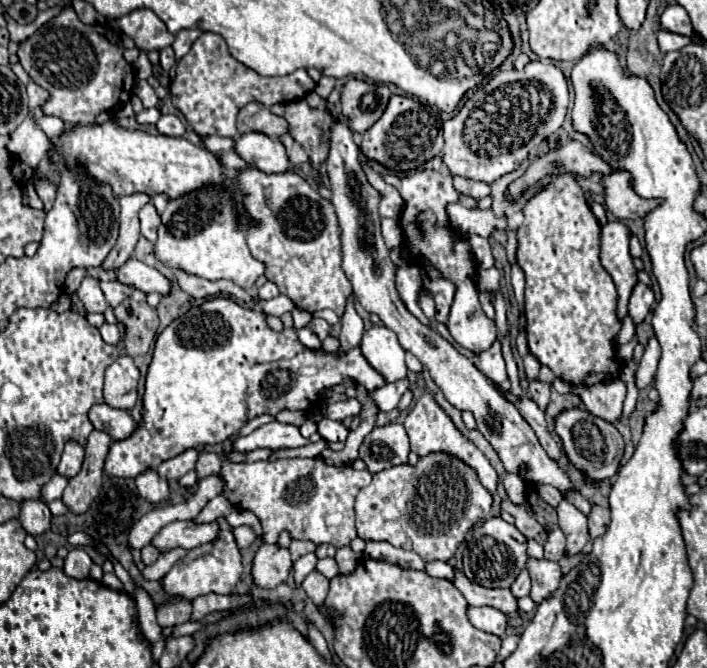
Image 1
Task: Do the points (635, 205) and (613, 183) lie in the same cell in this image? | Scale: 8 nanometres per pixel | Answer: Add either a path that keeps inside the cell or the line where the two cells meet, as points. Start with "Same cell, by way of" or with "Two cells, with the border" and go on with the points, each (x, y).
Same cell, by way of (625, 195)

